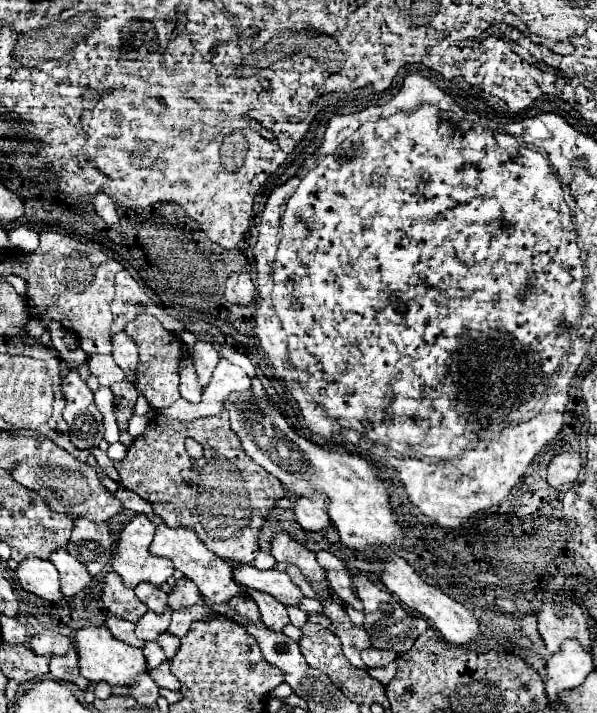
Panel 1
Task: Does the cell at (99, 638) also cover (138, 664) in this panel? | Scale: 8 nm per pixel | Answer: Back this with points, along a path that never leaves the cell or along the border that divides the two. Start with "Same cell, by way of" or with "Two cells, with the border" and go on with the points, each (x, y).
Same cell, by way of (117, 648)

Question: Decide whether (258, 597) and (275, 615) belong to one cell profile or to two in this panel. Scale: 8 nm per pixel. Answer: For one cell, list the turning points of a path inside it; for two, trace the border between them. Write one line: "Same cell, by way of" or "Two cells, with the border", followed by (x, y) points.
Same cell, by way of (275, 616)

